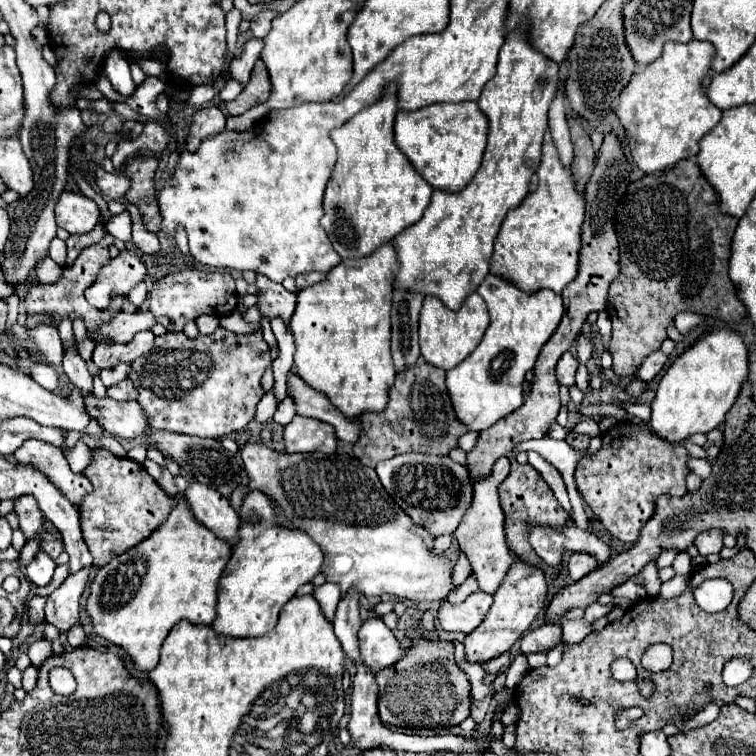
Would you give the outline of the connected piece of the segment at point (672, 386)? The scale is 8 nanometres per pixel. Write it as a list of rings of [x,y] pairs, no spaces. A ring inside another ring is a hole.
[[[714,327],[706,331],[670,363],[660,379],[652,401],[650,427],[670,443],[682,441],[692,433],[708,433],[710,429],[716,429],[734,405],[742,383],[748,381],[748,375],[750,359],[740,333],[730,327]]]

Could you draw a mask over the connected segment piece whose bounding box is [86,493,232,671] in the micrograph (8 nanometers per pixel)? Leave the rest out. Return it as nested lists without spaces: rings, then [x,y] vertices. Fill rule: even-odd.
[[[180,493],[174,495],[174,501],[176,507],[168,519],[160,523],[150,537],[126,551],[126,563],[114,561],[96,571],[86,601],[94,631],[106,641],[124,647],[134,665],[142,671],[156,667],[160,645],[178,621],[188,619],[206,625],[214,621],[218,581],[232,555],[232,545],[198,523]]]

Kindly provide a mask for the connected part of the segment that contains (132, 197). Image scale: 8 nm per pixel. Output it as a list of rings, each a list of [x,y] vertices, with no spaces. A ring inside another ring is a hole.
[[[138,155],[136,161],[124,171],[124,175],[130,175],[132,179],[132,187],[126,193],[126,203],[134,203],[140,209],[144,223],[154,233],[158,233],[162,221],[158,201],[154,195],[154,183],[152,183],[156,167],[158,163],[152,155]]]

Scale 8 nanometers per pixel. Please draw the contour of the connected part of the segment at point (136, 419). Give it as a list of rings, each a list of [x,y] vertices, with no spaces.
[[[86,395],[84,401],[90,417],[96,417],[102,429],[116,437],[134,441],[144,437],[146,429],[150,427],[138,401],[114,401],[110,397],[98,399],[94,395]]]

